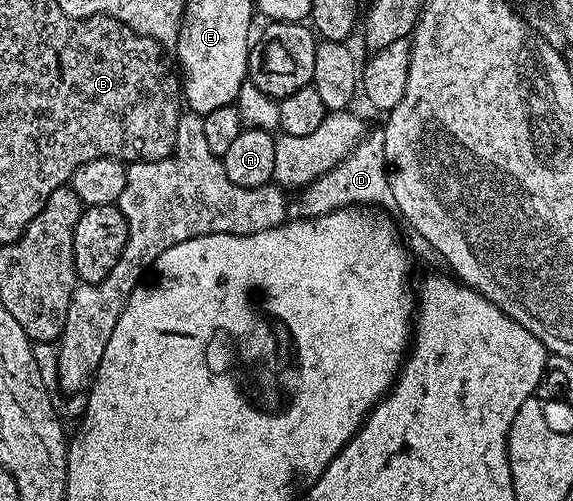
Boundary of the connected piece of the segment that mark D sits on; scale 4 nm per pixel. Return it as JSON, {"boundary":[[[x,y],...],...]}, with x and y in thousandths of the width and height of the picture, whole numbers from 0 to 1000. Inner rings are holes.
{"boundary":[[[667,257],[640,263],[593,325],[558,355],[546,359],[520,381],[522,397],[510,401],[506,425],[517,437],[558,435],[583,419],[607,415],[649,415],[684,409],[682,369],[675,357],[675,321]]]}

